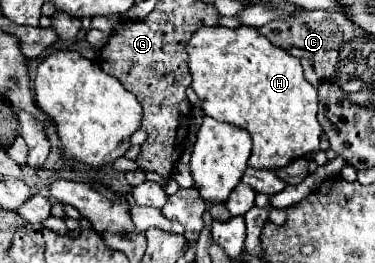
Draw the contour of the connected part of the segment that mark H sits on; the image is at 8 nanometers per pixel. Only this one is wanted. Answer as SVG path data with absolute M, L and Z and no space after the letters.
M245 25L235 31L227 27L201 27L191 37L187 55L187 67L193 77L191 87L197 93L205 115L249 131L253 139L249 167L275 171L289 165L293 159L319 151L323 129L317 121L317 89L303 77L303 67L297 57L271 45L263 35L257 33L257 29Z

